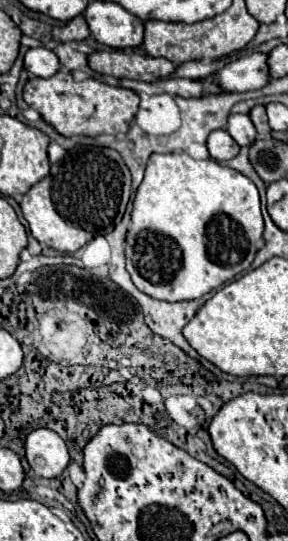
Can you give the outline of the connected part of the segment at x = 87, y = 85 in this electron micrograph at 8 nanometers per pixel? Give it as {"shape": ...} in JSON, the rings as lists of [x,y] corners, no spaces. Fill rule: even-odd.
{"shape":[[[58,71],[48,79],[30,79],[24,87],[24,101],[64,137],[112,135],[112,127],[120,127],[120,133],[126,133],[138,111],[138,95],[134,91],[112,87],[96,79],[74,81],[68,71]]]}

